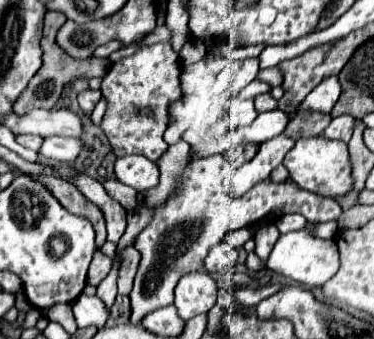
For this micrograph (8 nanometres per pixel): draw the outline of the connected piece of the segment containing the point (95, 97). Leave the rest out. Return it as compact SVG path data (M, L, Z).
M82 90L80 94L78 94L78 104L80 104L80 110L86 114L86 116L90 116L92 114L92 110L94 110L94 106L98 104L98 100L100 100L100 90Z

